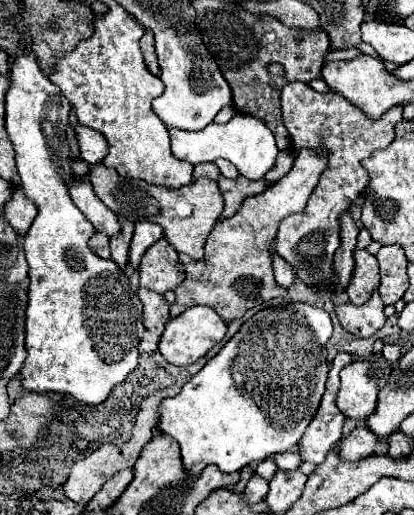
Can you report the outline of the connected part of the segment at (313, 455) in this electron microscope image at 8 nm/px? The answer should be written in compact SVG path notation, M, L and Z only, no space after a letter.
M345 352L337 354L335 360L331 362L327 388L325 388L323 400L319 404L319 412L315 414L315 420L311 420L307 432L303 434L303 440L299 444L303 462L323 462L327 452L341 438L341 428L343 428L345 416L339 412L335 398L339 392L339 372L347 364L351 364L351 354L345 354Z

